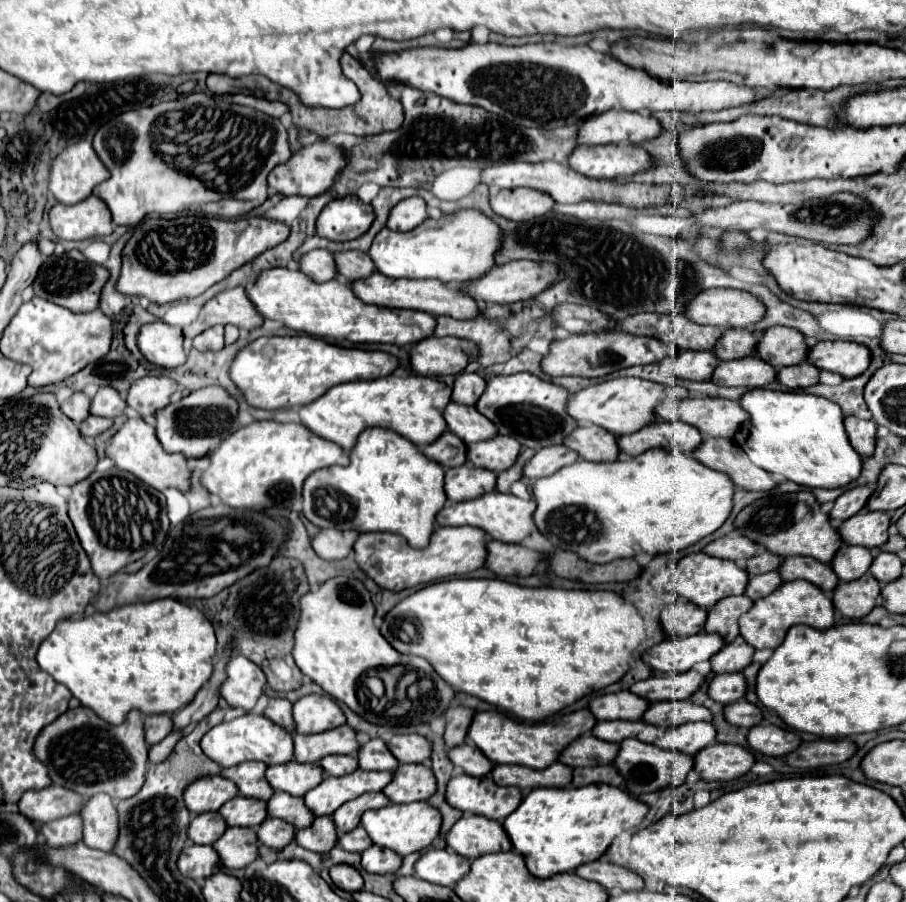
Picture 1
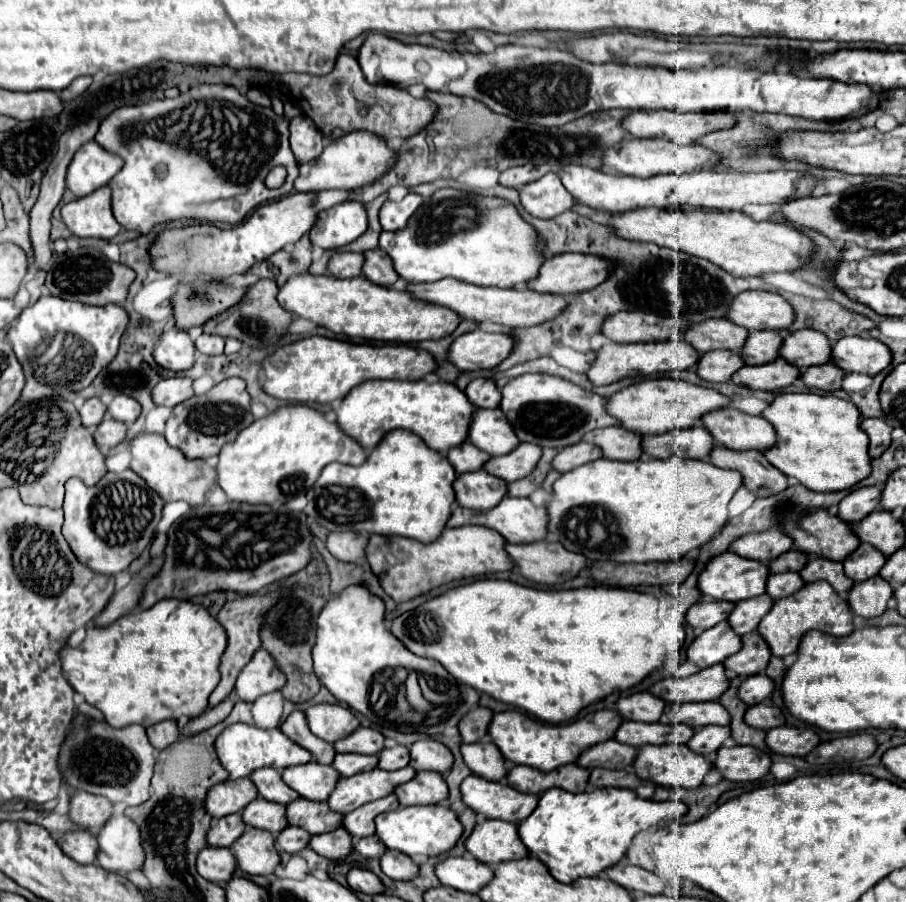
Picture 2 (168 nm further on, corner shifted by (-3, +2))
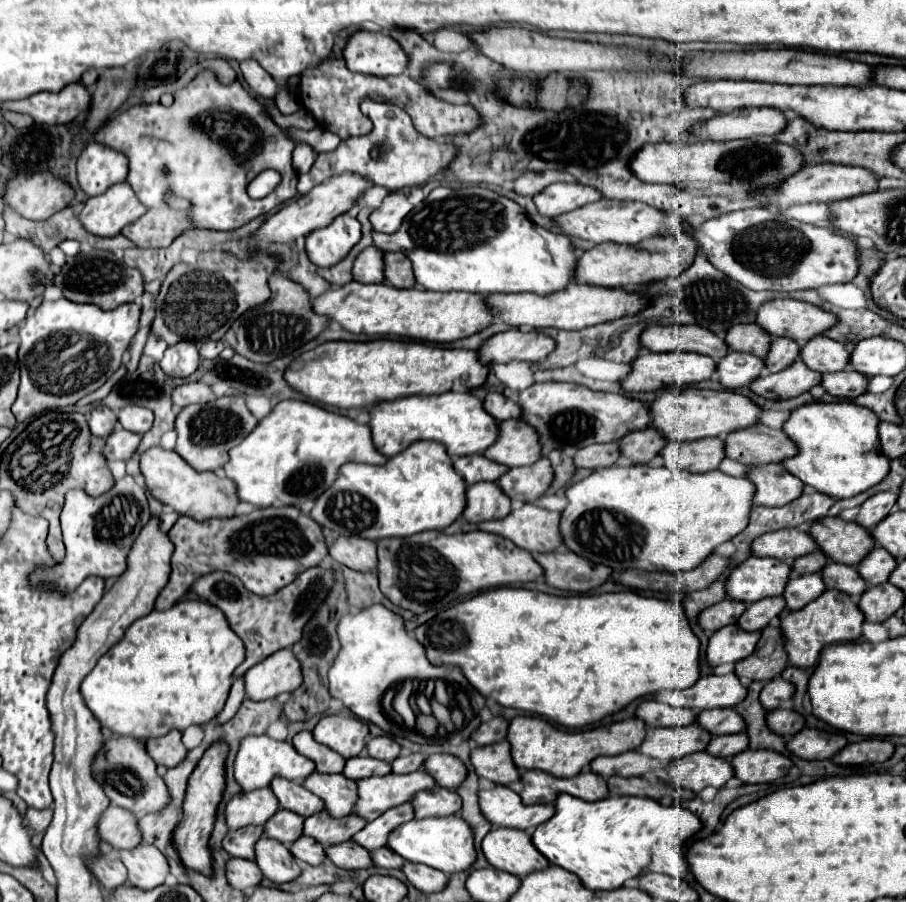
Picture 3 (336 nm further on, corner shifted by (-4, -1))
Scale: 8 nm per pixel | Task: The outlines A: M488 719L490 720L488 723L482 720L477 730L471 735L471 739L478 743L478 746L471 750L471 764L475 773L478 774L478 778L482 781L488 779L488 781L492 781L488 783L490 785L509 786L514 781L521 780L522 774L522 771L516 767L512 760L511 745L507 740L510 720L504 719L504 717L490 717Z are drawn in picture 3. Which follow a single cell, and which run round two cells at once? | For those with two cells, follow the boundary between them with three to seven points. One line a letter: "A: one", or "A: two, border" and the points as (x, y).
A: two, border (506, 740), (492, 743), (478, 746)

